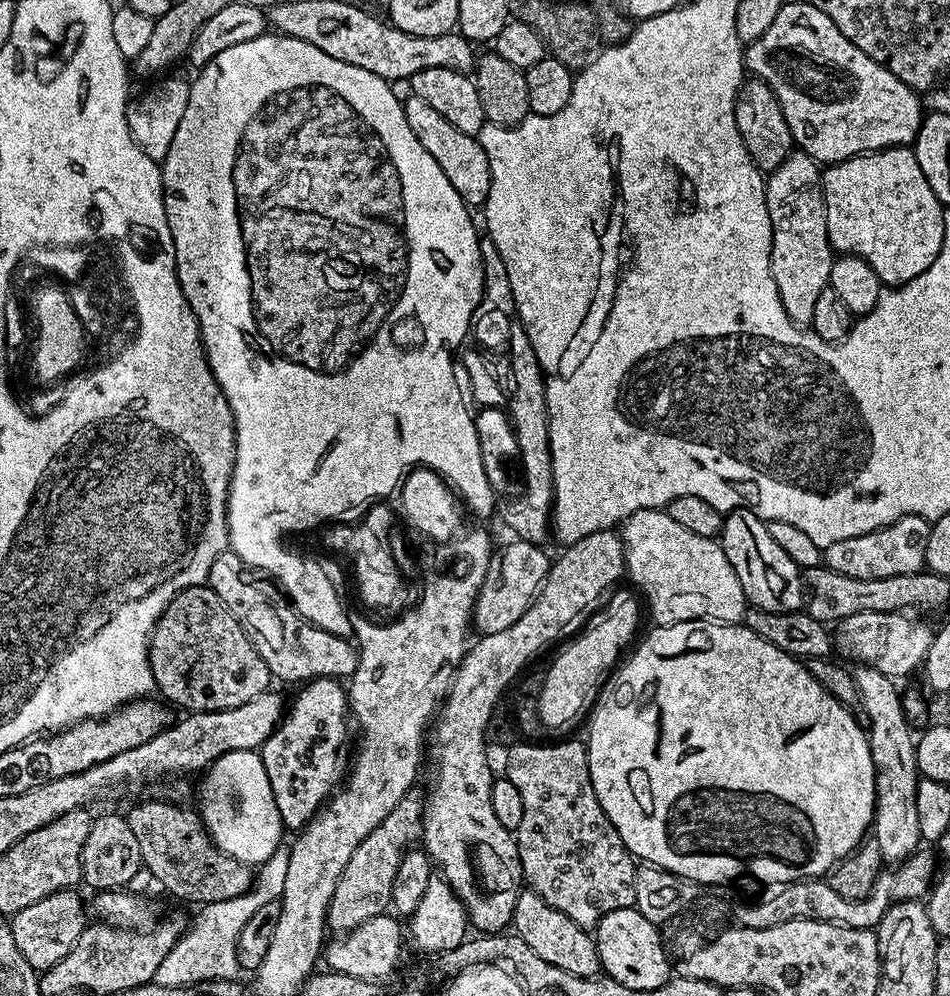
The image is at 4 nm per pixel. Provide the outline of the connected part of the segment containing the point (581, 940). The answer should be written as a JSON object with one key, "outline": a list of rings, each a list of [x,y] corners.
{"outline":[[[521,891],[520,897],[516,899],[511,927],[514,929],[515,935],[520,936],[522,942],[526,942],[526,946],[530,946],[530,950],[534,950],[534,954],[538,954],[538,958],[542,958],[545,962],[550,962],[550,966],[558,966],[558,970],[566,970],[566,974],[574,974],[583,980],[591,980],[601,975],[600,955],[593,933],[587,928],[570,922],[570,918],[566,918],[566,914],[554,910],[554,906],[547,904],[535,892]]]}

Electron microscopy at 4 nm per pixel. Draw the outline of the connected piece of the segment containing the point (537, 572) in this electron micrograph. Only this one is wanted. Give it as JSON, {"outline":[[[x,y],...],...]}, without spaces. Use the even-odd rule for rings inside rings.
{"outline":[[[512,538],[509,541],[497,556],[495,553],[489,559],[488,573],[478,590],[476,605],[472,611],[472,623],[480,636],[510,630],[510,626],[514,626],[514,622],[518,622],[518,618],[526,614],[526,610],[548,576],[550,556],[543,552],[545,549],[541,545],[531,544],[519,538]]]}

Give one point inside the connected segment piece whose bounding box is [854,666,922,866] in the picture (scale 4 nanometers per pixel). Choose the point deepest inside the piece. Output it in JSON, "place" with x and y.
{"place":[892,745]}

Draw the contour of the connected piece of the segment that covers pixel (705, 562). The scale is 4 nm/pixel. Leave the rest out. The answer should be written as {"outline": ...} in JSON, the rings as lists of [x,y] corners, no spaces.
{"outline":[[[647,508],[630,514],[622,525],[622,539],[627,579],[632,579],[648,595],[646,608],[652,611],[653,625],[663,626],[691,620],[710,620],[714,624],[738,624],[743,621],[750,607],[748,599],[744,597],[738,574],[734,574],[734,566],[730,566],[730,558],[726,558],[715,539],[692,533],[659,508]]]}

